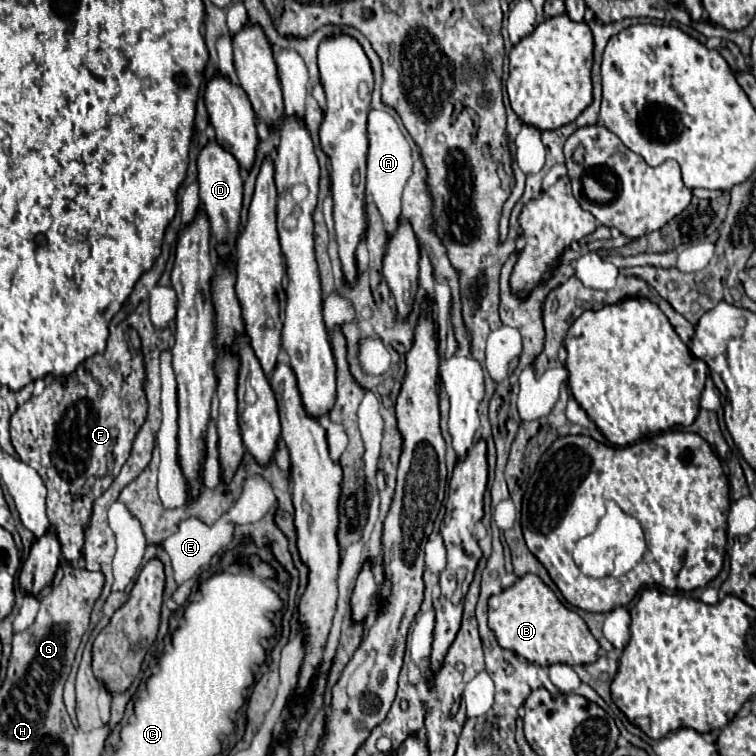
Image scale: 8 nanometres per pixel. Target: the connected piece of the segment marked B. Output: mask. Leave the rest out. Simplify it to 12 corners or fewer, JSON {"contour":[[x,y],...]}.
{"contour":[[536,574],[490,598],[500,646],[540,666],[590,664],[586,622]]}

